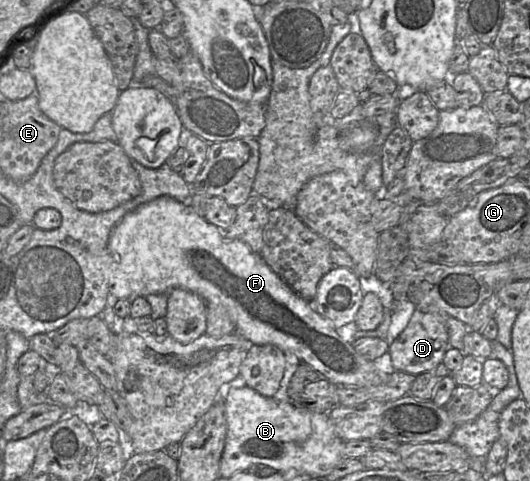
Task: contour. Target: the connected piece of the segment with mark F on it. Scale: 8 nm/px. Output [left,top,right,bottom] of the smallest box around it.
[108,196,395,388]

